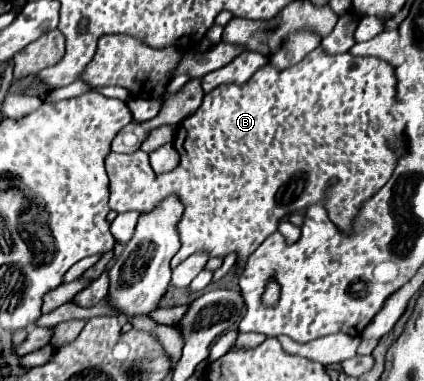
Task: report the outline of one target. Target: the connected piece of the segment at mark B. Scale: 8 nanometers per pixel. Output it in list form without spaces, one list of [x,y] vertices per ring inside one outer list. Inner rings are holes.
[[[318,46],[300,64],[290,66],[290,72],[266,66],[244,86],[224,84],[206,94],[198,112],[178,126],[176,150],[180,154],[180,164],[170,174],[154,174],[148,154],[142,150],[132,154],[108,154],[106,172],[110,176],[110,208],[116,212],[150,212],[166,196],[178,194],[184,204],[184,216],[178,224],[182,248],[170,264],[178,266],[190,254],[200,250],[210,252],[210,256],[238,252],[240,274],[246,258],[278,230],[282,218],[298,210],[302,212],[318,200],[324,200],[332,222],[344,234],[352,234],[354,216],[358,216],[362,204],[390,180],[396,168],[398,156],[390,150],[390,142],[404,134],[406,120],[402,112],[404,104],[396,100],[396,76],[390,64],[368,56],[330,56]],[[330,178],[338,178],[338,182],[328,190]]]

